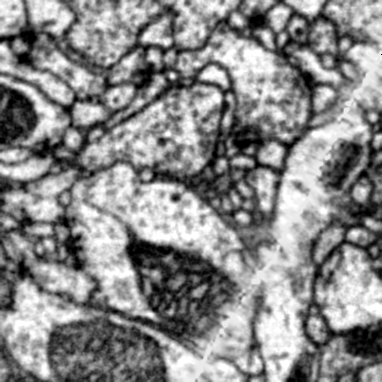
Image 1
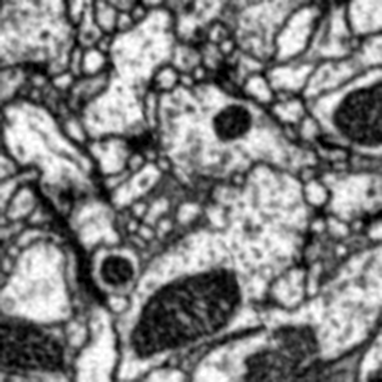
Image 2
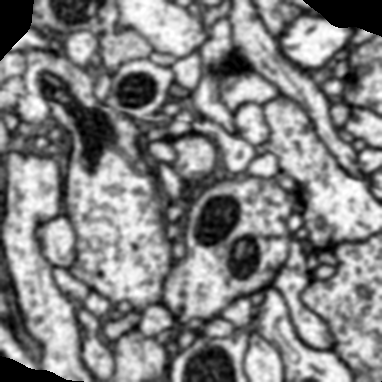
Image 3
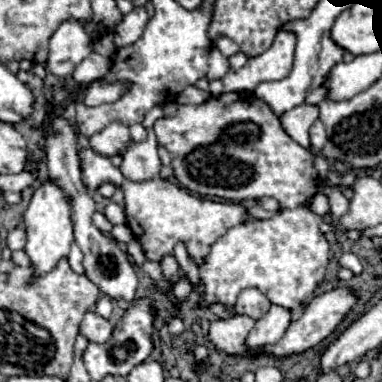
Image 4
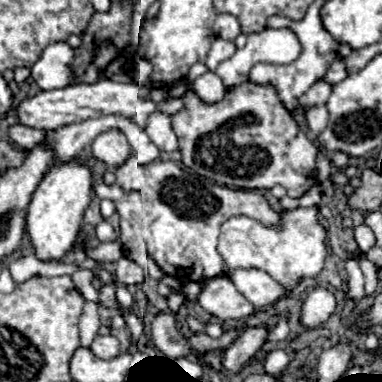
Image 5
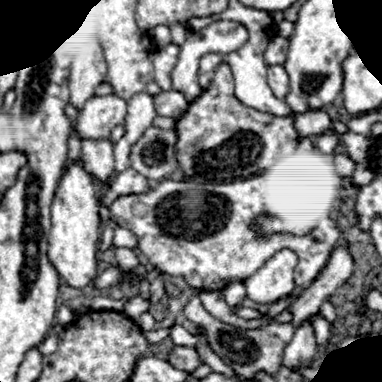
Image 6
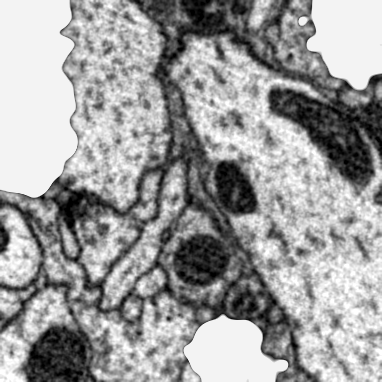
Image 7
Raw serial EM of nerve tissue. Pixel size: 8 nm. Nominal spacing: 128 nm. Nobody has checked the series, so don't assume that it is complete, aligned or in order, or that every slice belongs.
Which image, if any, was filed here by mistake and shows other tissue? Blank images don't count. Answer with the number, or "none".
7

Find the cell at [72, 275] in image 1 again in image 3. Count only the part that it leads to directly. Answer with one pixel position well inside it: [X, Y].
[57, 238]

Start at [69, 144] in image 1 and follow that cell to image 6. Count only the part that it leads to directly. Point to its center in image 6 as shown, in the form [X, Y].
[278, 77]

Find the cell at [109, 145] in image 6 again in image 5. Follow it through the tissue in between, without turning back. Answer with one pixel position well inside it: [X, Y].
[111, 148]

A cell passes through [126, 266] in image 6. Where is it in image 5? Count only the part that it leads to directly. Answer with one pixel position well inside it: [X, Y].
[105, 232]

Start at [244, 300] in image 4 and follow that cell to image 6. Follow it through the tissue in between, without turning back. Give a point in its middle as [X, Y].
[205, 233]

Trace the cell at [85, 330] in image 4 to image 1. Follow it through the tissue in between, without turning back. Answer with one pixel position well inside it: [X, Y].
[316, 328]

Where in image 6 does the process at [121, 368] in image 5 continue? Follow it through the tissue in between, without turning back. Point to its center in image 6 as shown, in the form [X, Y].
[153, 376]

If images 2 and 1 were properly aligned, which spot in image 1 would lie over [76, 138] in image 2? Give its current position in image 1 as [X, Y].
[314, 126]

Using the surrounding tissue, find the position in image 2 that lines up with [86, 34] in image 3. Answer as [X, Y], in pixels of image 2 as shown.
[75, 335]

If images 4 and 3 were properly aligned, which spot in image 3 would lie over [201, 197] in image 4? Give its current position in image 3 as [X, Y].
[191, 201]

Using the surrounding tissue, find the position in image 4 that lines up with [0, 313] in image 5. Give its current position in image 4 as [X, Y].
[2, 300]

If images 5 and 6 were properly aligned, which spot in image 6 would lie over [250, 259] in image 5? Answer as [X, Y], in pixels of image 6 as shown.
[276, 241]

